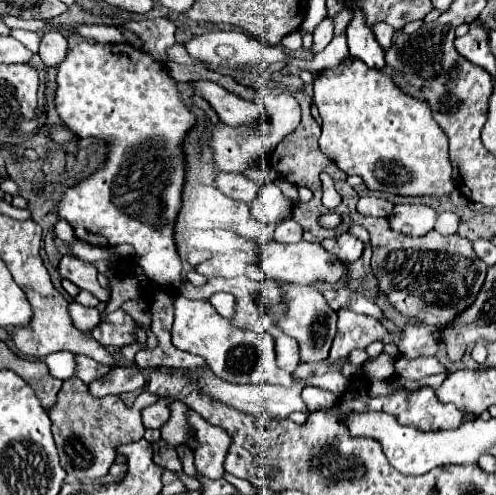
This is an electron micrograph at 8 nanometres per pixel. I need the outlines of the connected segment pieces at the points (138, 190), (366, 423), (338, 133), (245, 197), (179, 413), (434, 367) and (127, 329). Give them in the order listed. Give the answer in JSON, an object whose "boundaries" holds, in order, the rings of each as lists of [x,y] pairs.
{"boundaries":[[[[92,41],[78,43],[62,61],[56,75],[56,109],[78,137],[98,137],[110,143],[110,157],[106,165],[92,177],[66,189],[58,203],[60,219],[68,219],[78,239],[94,247],[116,247],[128,243],[136,249],[136,259],[148,279],[164,287],[178,287],[182,275],[182,261],[174,245],[174,219],[180,207],[180,191],[184,183],[184,161],[180,141],[194,125],[194,115],[178,97],[176,81],[168,75],[162,63],[140,49],[124,43],[102,45]]],[[[348,413],[348,415],[338,415],[338,419],[348,421],[348,427],[354,437],[372,437],[380,441],[390,465],[394,465],[394,469],[404,475],[424,475],[438,465],[448,465],[448,463],[466,465],[478,461],[478,457],[474,457],[474,421],[462,423],[458,429],[452,431],[424,433],[414,425],[400,425],[392,415],[384,413],[362,413],[362,415]]],[[[346,57],[338,67],[322,71],[314,81],[314,103],[322,117],[320,149],[346,175],[360,175],[368,189],[398,195],[450,195],[454,181],[450,179],[448,139],[432,117],[426,101],[404,95],[388,75],[366,67],[360,59]]],[[[218,173],[214,185],[220,191],[224,191],[228,197],[232,197],[236,201],[242,201],[246,205],[252,205],[258,191],[260,191],[260,187],[254,181],[246,179],[240,173]]],[[[174,401],[170,403],[170,419],[168,423],[160,429],[162,433],[162,439],[174,447],[186,443],[186,435],[190,431],[194,431],[188,423],[186,423],[186,411],[188,407],[182,403],[182,401]]],[[[400,355],[394,361],[394,367],[396,367],[396,373],[408,381],[418,381],[418,379],[424,379],[424,377],[436,375],[436,373],[448,373],[448,369],[444,365],[440,365],[436,357],[406,359],[404,355]]],[[[116,309],[114,313],[108,315],[104,325],[100,325],[92,331],[92,335],[102,345],[124,347],[124,345],[132,345],[136,341],[136,331],[138,331],[136,321],[122,309]]]]}

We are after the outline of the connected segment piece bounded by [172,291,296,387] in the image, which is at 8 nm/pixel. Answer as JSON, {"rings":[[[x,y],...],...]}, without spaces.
{"rings":[[[180,291],[174,295],[174,325],[172,343],[180,351],[188,351],[206,361],[206,365],[224,381],[230,383],[270,383],[292,387],[294,375],[282,371],[276,365],[274,337],[268,333],[254,333],[250,329],[236,327],[230,319],[222,317],[208,301],[194,301],[184,297]]]}

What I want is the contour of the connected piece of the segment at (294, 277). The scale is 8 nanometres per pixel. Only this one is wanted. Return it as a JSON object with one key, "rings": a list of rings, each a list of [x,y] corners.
{"rings":[[[268,241],[266,245],[262,245],[260,251],[260,265],[264,269],[264,273],[274,279],[274,281],[294,281],[294,283],[336,283],[342,277],[346,277],[346,267],[342,267],[342,263],[338,263],[338,259],[334,259],[334,255],[330,255],[328,251],[324,251],[324,247],[320,243],[308,243],[308,241],[298,241],[298,243],[278,243],[278,241]]]}

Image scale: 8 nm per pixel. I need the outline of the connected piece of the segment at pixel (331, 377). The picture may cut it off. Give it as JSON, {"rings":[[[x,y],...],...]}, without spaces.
{"rings":[[[331,372],[321,376],[311,376],[304,381],[304,387],[306,387],[306,385],[324,387],[324,389],[336,393],[337,398],[340,398],[342,391],[346,391],[346,387],[348,387],[348,379],[339,372]]]}

